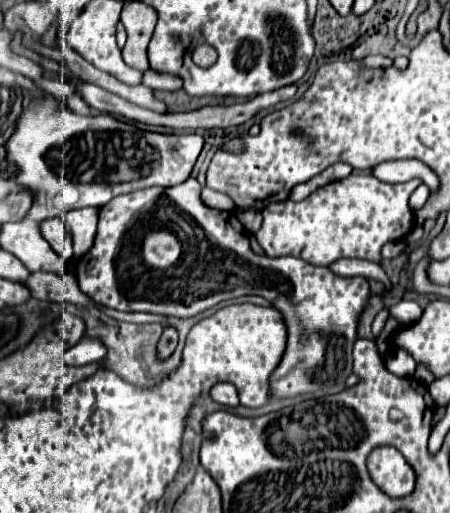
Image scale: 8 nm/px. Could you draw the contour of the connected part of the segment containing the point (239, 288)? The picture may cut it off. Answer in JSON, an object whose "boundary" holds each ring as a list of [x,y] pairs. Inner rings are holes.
{"boundary":[[[189,177],[175,187],[147,187],[125,193],[99,209],[99,227],[91,251],[77,259],[75,275],[95,301],[119,311],[147,311],[159,315],[191,317],[219,301],[241,295],[261,295],[283,315],[287,327],[287,349],[281,363],[269,379],[271,401],[289,399],[303,393],[315,393],[325,387],[343,383],[353,369],[353,343],[357,341],[359,317],[365,311],[371,289],[365,277],[339,277],[327,267],[313,267],[295,257],[261,257],[249,247],[249,237],[235,213],[211,209],[201,201],[201,185]]]}

